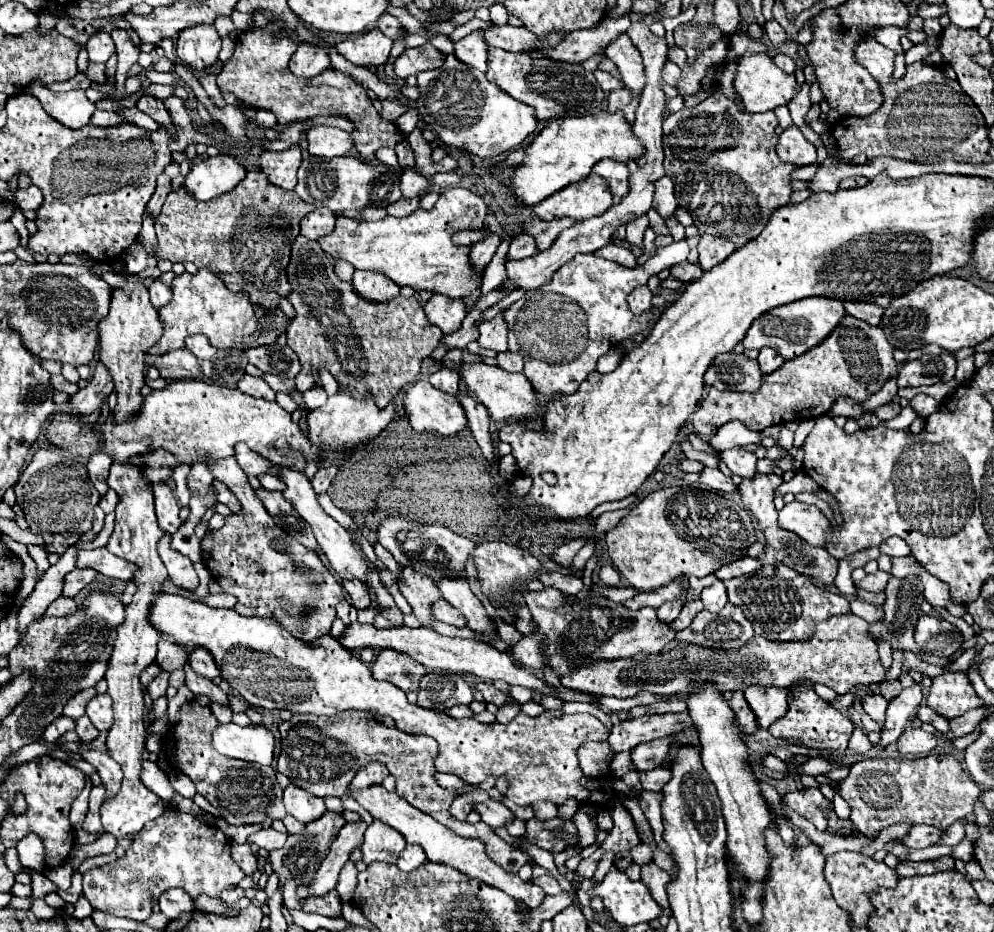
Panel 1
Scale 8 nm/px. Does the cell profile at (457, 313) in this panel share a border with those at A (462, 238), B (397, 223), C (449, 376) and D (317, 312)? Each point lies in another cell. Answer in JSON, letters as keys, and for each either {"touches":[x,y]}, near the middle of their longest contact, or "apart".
{"A":"apart","B":{"touches":[449,296]},"C":"apart","D":{"touches":[430,320]}}

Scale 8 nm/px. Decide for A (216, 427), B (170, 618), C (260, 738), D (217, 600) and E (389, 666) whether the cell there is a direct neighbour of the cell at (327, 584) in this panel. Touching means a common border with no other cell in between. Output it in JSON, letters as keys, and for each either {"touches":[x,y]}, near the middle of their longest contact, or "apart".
{"A":{"touches":[221,457]},"B":{"touches":[280,625]},"C":"apart","D":{"touches":[233,596]},"E":"apart"}

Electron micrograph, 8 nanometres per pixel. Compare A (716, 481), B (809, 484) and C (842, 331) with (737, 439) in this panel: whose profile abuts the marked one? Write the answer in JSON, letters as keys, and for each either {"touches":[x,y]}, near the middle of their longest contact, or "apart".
{"A":"apart","B":"apart","C":{"touches":[739,422]}}

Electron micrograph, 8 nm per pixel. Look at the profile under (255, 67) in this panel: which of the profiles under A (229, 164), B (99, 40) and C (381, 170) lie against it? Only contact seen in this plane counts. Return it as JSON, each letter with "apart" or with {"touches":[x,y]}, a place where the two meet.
{"A":"apart","B":"apart","C":{"touches":[364,159]}}

